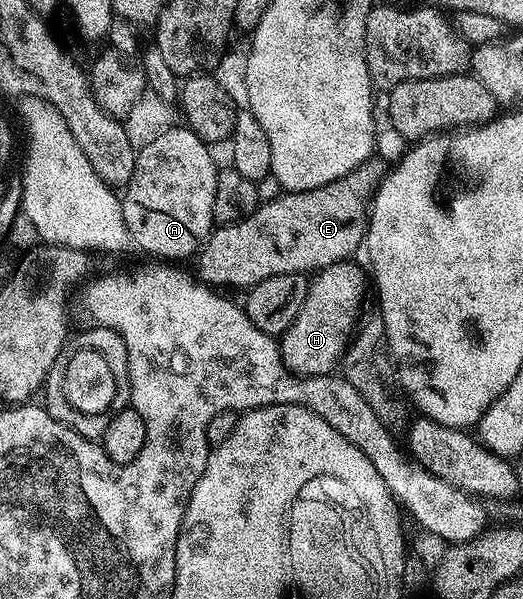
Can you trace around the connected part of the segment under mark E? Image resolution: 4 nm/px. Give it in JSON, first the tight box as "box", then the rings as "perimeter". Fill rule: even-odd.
{"box":[199,156,386,288],"perimeter":[[[379,156],[367,158],[362,164],[358,164],[358,168],[354,168],[350,172],[346,172],[346,176],[342,176],[338,180],[334,180],[330,184],[322,184],[313,190],[297,190],[295,192],[284,192],[274,199],[272,202],[265,202],[256,207],[254,213],[249,214],[247,218],[242,218],[238,222],[229,222],[221,225],[219,228],[213,229],[206,245],[203,247],[200,258],[199,277],[203,279],[207,285],[213,288],[224,288],[220,286],[244,286],[243,288],[251,288],[257,286],[263,278],[269,278],[275,274],[302,274],[307,275],[309,272],[324,270],[327,266],[333,266],[336,262],[342,262],[353,257],[352,253],[356,249],[363,247],[366,242],[368,233],[368,215],[372,205],[373,198],[376,197],[376,190],[380,186],[380,181],[386,177],[386,165]]]}

